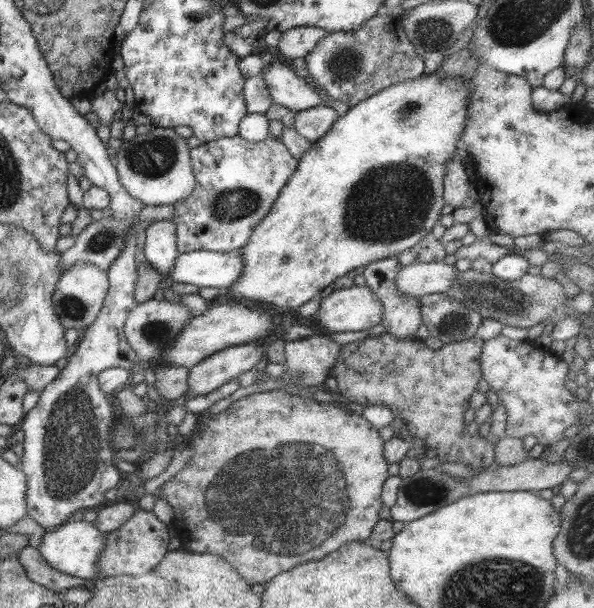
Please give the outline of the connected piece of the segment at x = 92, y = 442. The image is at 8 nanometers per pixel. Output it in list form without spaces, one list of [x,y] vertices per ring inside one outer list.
[[[130,232],[123,239],[123,246],[118,255],[112,260],[105,271],[108,278],[108,291],[104,298],[97,318],[86,327],[82,341],[78,343],[76,351],[67,358],[64,368],[39,393],[35,406],[27,411],[20,422],[20,429],[24,435],[20,444],[18,467],[26,478],[25,515],[45,529],[52,531],[58,526],[71,520],[71,515],[78,509],[94,508],[105,504],[104,493],[107,489],[116,488],[123,475],[114,466],[114,449],[110,447],[109,435],[115,418],[110,410],[111,397],[99,390],[97,379],[99,371],[111,367],[130,369],[141,365],[140,360],[130,349],[123,332],[123,325],[129,310],[135,305],[134,288],[137,280],[137,262],[134,260],[136,251],[136,232]]]

